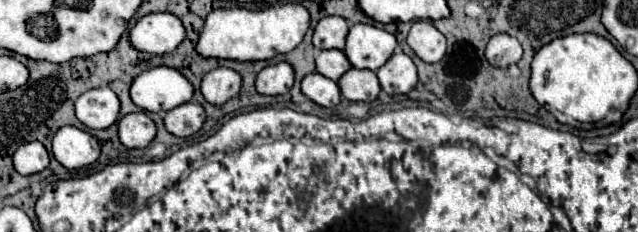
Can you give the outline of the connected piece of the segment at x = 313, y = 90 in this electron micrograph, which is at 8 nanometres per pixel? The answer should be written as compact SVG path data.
M308 73L302 79L302 93L322 107L334 107L340 103L338 83L328 77L322 77L320 73Z

